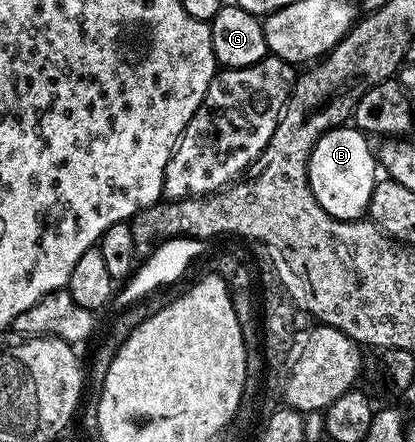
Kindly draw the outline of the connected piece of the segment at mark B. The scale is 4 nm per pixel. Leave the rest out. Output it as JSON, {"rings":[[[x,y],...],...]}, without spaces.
{"rings":[[[344,125],[342,127],[334,127],[332,131],[326,131],[319,138],[317,145],[313,145],[311,156],[307,162],[307,180],[311,186],[313,197],[317,197],[317,205],[321,205],[321,209],[325,209],[325,213],[329,213],[338,219],[350,219],[359,221],[367,215],[367,206],[371,200],[371,194],[377,182],[377,155],[370,147],[368,136],[364,135],[358,127],[354,125]]]}

